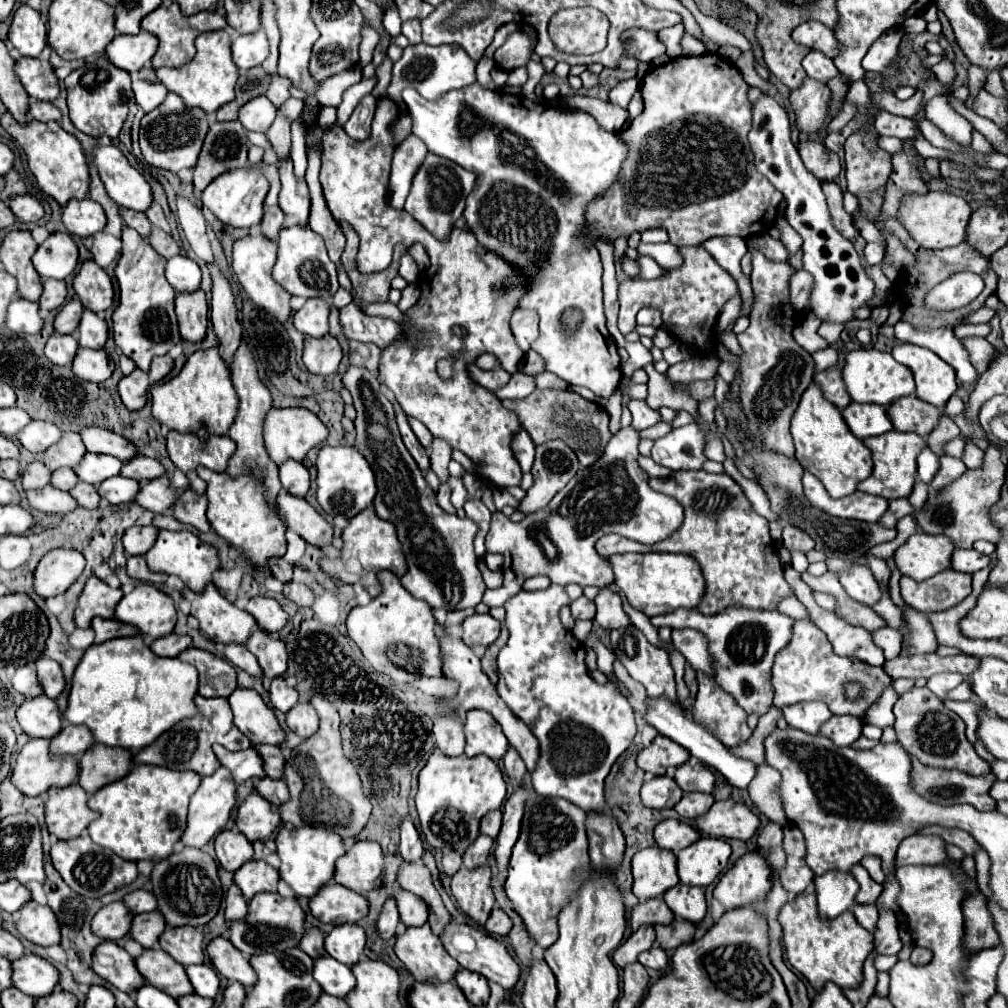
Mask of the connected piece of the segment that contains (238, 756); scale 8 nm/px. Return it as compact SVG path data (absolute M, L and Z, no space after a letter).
M215 744L213 752L219 758L221 766L225 766L227 770L231 770L235 784L241 784L241 782L245 782L249 778L261 778L261 776L265 776L261 756L253 748L241 750L241 752L229 752L223 746Z

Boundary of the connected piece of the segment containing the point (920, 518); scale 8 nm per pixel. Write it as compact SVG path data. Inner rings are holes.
M989 446L985 450L985 464L979 470L967 470L961 478L949 484L939 494L929 494L923 510L915 514L917 526L929 534L945 534L959 548L973 548L975 540L989 540L997 544L1003 538L1003 530L993 524L989 518L989 510L999 500L999 490L1005 480L1005 464L999 460L1001 452L997 446Z

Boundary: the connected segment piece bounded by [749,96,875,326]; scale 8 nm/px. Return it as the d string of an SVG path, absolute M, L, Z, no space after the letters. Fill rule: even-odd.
M771 96L753 104L753 130L749 132L749 142L755 154L757 170L767 176L777 190L781 190L787 202L787 222L803 238L803 270L813 276L809 312L821 322L847 326L855 318L855 310L871 306L869 302L873 300L875 284L867 276L853 242L841 236L833 226L825 196L821 192L821 182L805 170L801 156L791 142L787 112Z

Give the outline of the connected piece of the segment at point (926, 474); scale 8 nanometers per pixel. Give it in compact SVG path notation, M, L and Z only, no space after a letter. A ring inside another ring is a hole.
M925 448L919 458L917 458L917 474L919 474L919 480L929 484L933 480L933 476L937 474L939 470L939 456L935 456L929 448Z

